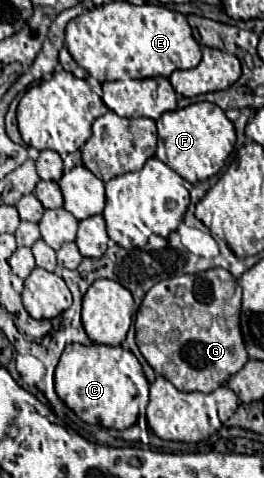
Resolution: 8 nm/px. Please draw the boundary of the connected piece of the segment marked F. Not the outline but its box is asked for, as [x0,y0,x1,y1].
[158,102,234,182]

